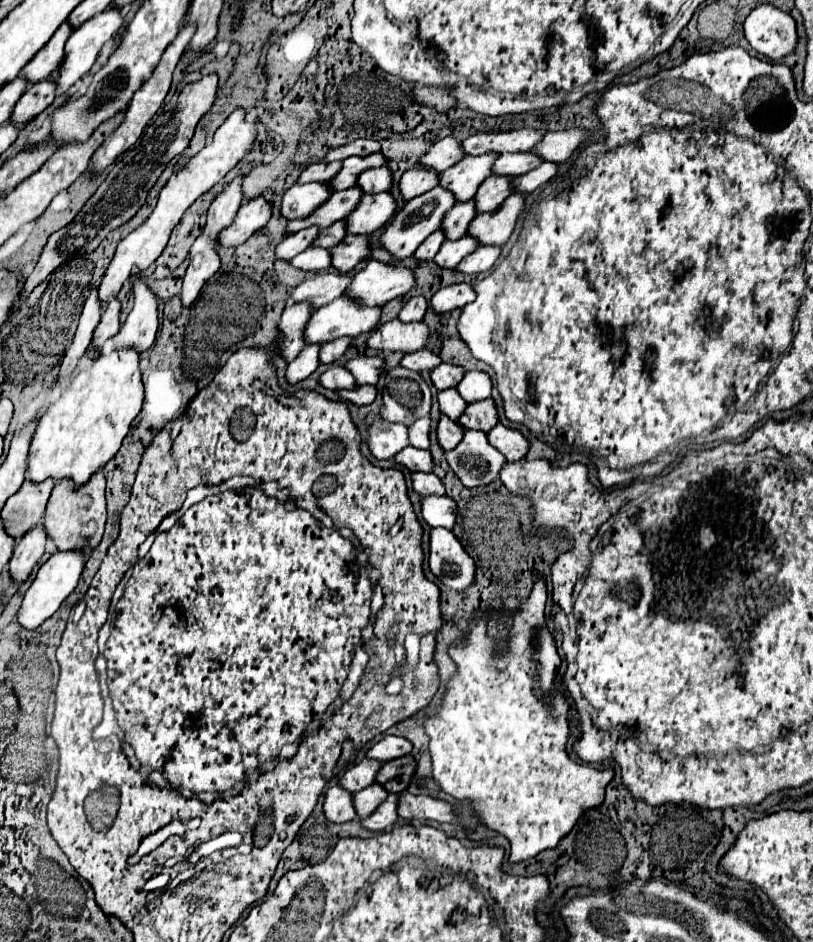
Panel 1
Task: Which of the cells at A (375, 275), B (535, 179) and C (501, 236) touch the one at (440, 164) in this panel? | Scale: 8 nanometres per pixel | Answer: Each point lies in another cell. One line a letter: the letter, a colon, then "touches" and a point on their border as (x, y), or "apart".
A: apart
B: apart
C: apart

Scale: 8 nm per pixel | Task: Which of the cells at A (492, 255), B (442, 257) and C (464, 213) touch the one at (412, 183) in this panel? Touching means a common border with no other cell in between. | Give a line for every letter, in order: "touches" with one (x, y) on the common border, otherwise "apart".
A: apart
B: apart
C: apart

